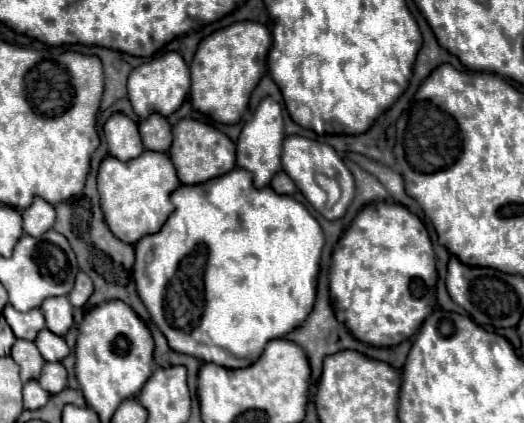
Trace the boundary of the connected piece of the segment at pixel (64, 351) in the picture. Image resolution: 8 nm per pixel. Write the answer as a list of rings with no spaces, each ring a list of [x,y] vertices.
[[[42,330],[40,334],[38,334],[38,338],[34,340],[34,344],[38,346],[38,350],[40,350],[40,354],[42,354],[42,358],[46,360],[46,362],[60,362],[60,360],[64,360],[66,356],[68,356],[68,344],[64,342],[64,338],[62,336],[54,336],[50,330]]]

